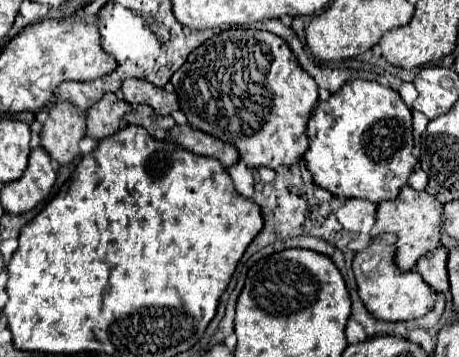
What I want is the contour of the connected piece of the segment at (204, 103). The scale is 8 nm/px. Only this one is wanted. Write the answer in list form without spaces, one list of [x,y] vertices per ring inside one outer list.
[[[225,29],[199,45],[171,77],[171,85],[179,97],[179,107],[187,115],[189,125],[201,129],[239,149],[247,167],[291,167],[309,149],[307,121],[319,101],[317,83],[305,73],[293,57],[289,45],[269,31],[257,29]]]

